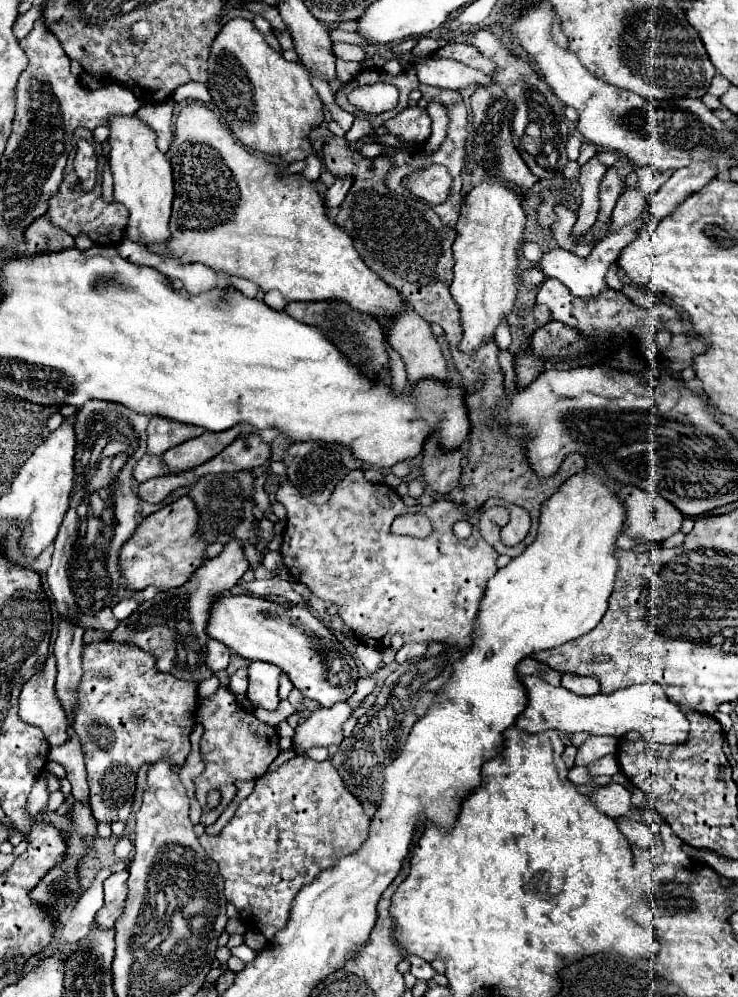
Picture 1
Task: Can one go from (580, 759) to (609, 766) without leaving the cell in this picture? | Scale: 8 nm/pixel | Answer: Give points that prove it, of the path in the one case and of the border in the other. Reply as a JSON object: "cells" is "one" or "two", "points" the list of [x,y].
{"cells":"two","points":[[587,767],[589,766],[589,764],[595,762],[595,760],[599,760],[599,758],[603,758],[603,756],[606,756],[607,754],[616,753]]}

